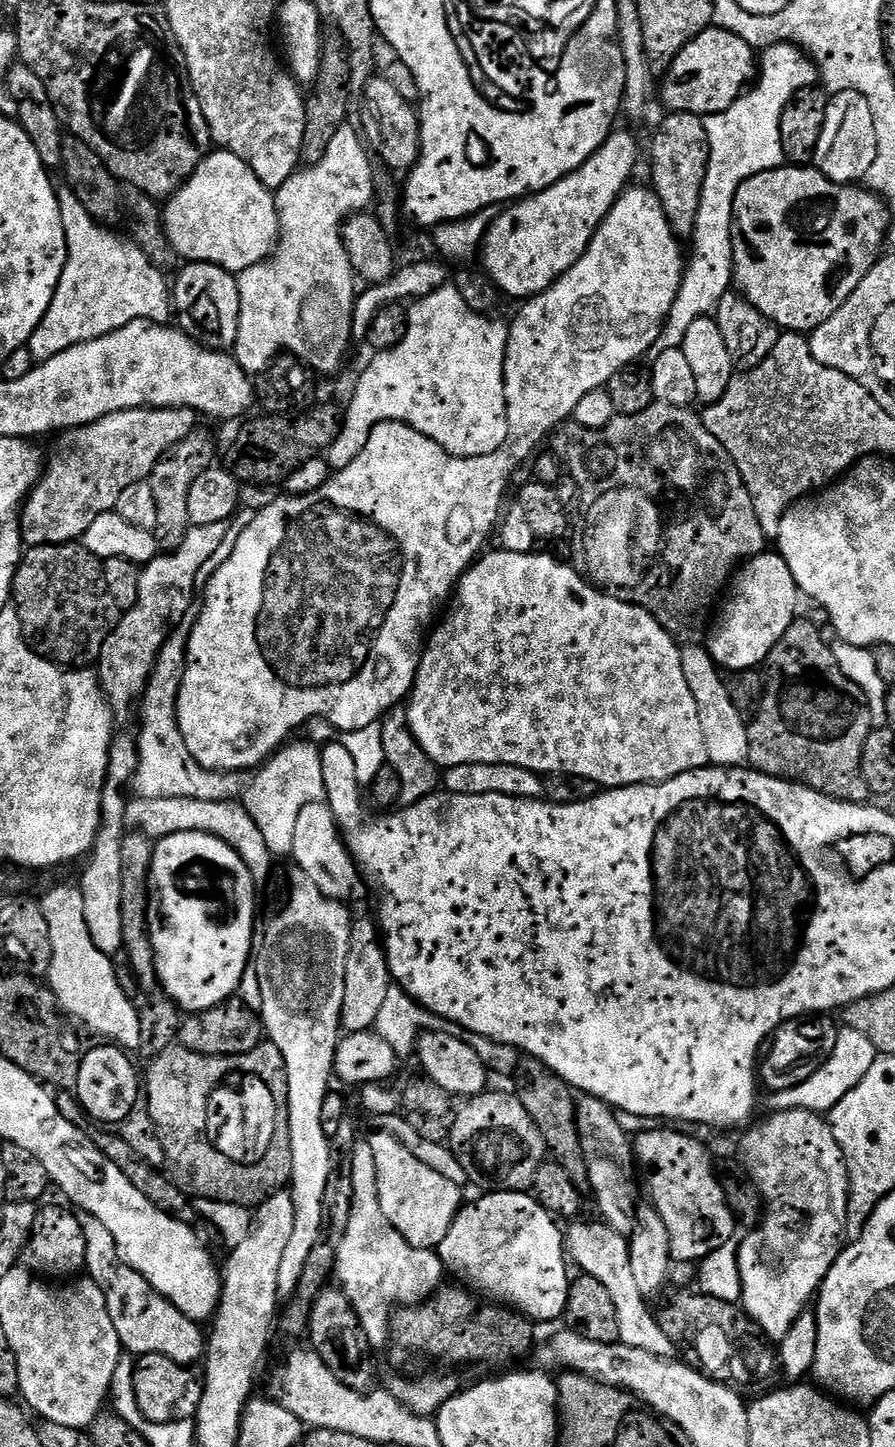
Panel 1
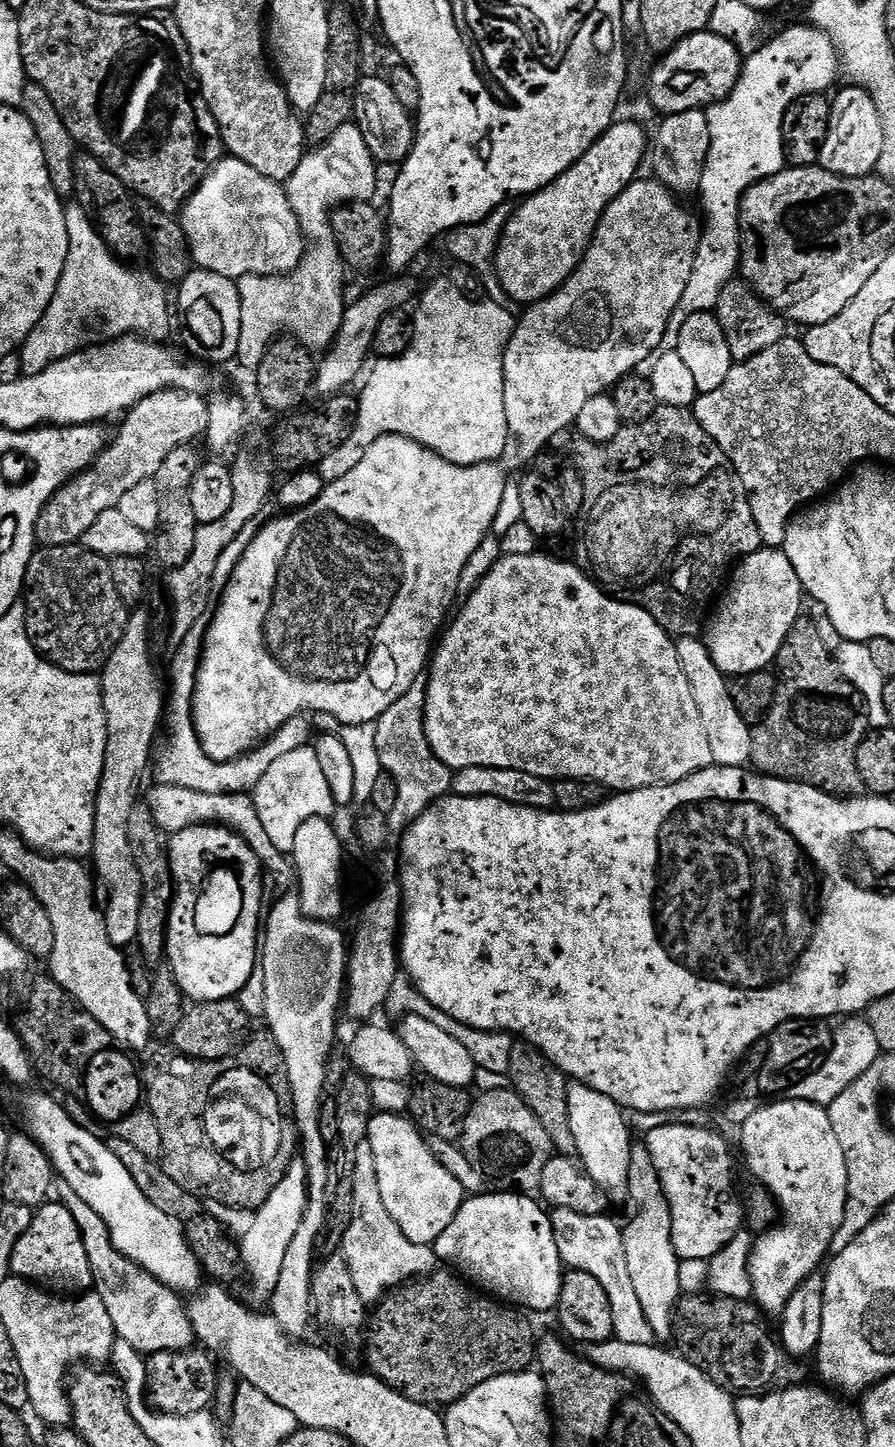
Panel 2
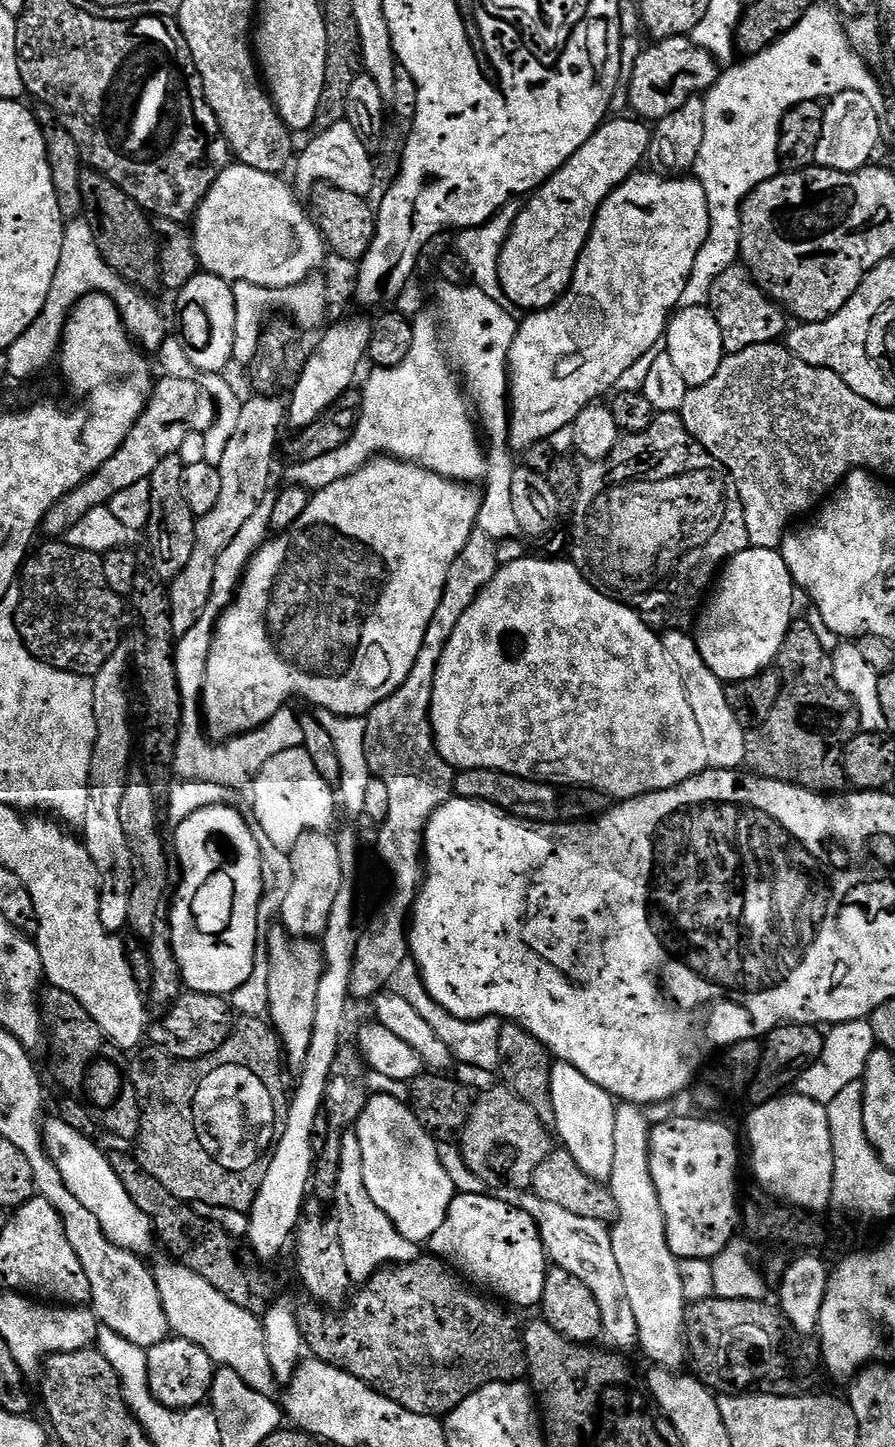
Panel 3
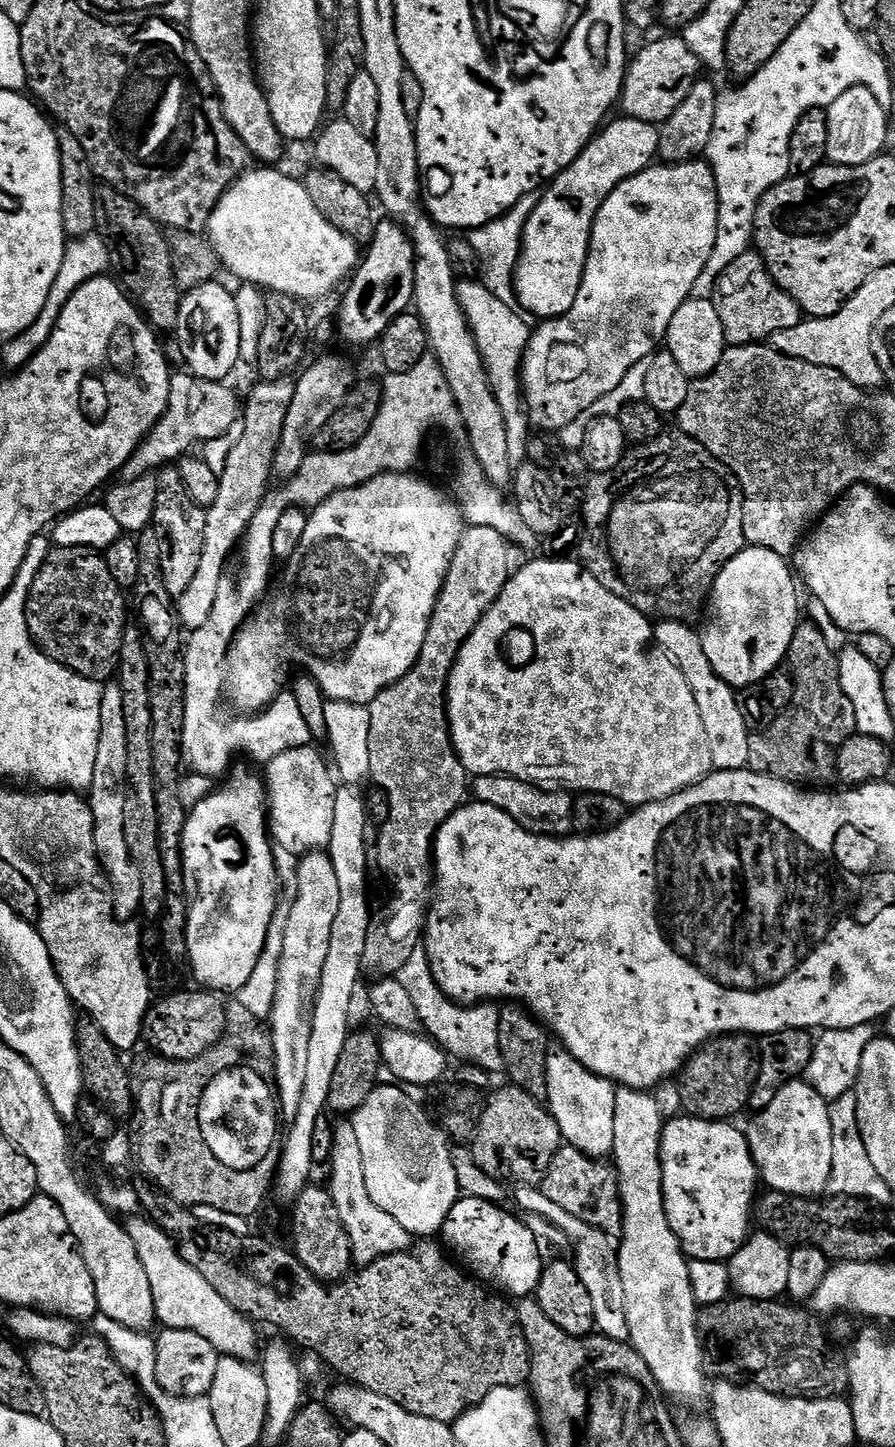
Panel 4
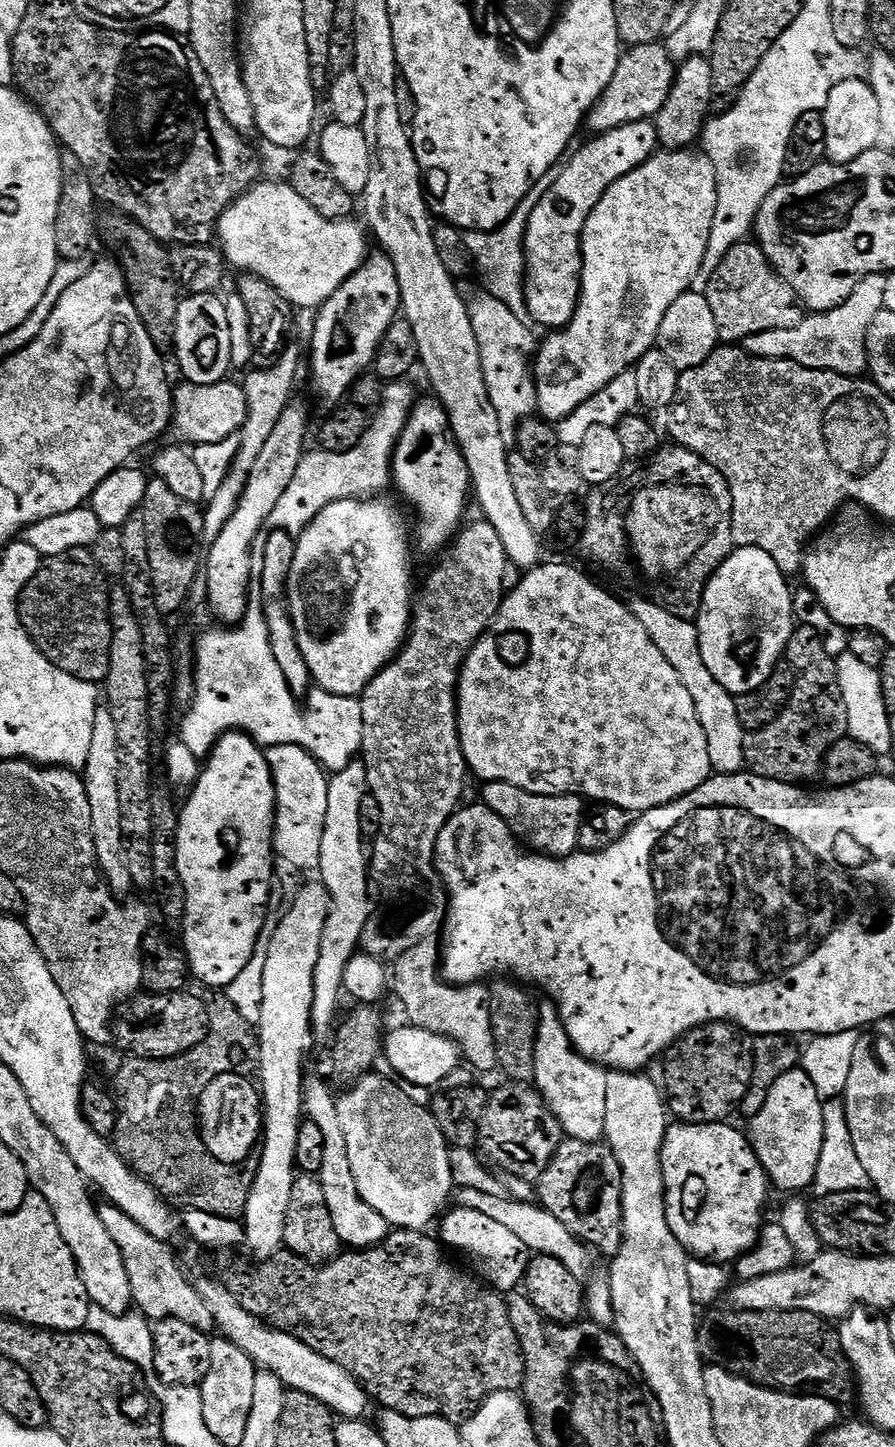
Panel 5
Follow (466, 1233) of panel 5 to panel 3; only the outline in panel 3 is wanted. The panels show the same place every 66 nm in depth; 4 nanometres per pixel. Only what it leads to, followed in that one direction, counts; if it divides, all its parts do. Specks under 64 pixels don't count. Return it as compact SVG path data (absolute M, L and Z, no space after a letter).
M457 1194L448 1207L446 1222L426 1242L427 1251L429 1248L435 1259L444 1261L485 1293L520 1308L532 1308L535 1304L537 1307L546 1290L549 1253L534 1218L515 1203L507 1204L496 1196L499 1195Z

